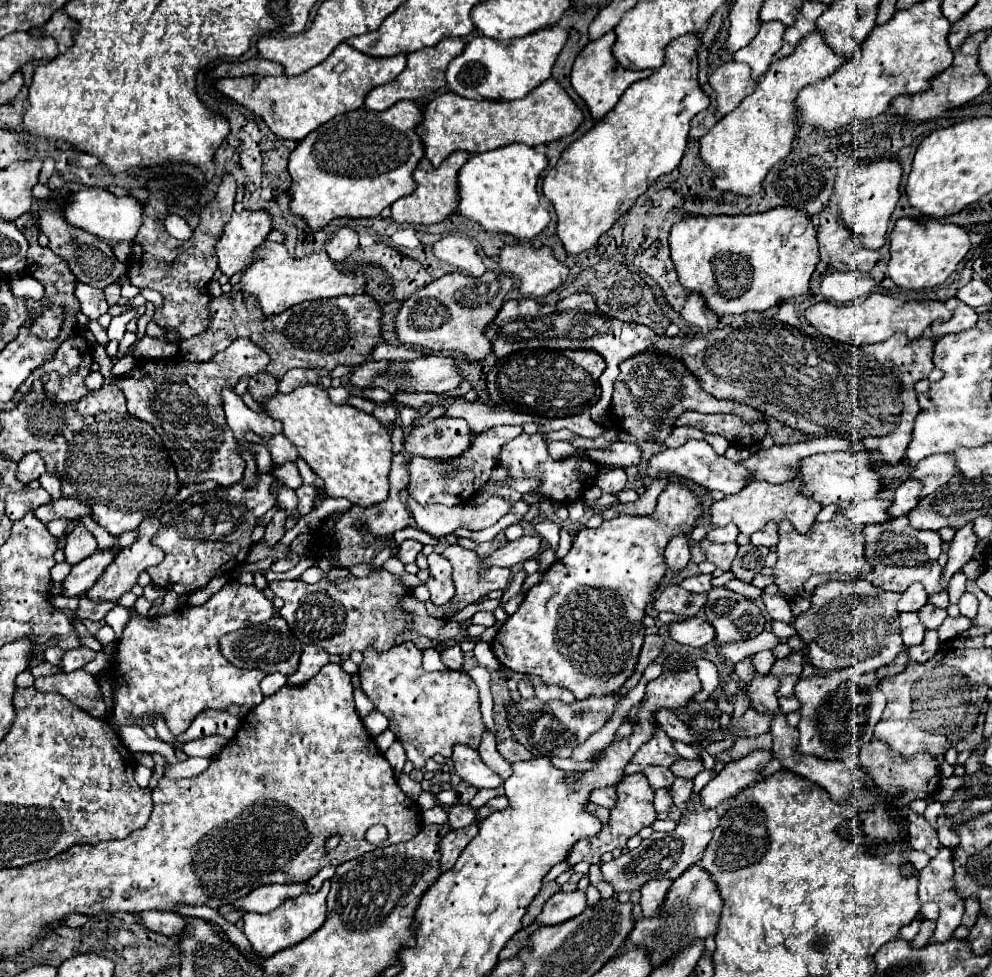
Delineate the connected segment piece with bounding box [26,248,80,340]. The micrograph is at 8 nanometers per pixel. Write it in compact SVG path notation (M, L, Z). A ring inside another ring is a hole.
M44 248L42 256L36 258L36 262L34 262L34 270L30 270L30 266L26 266L26 274L36 278L46 290L44 298L40 302L34 302L34 300L26 298L28 306L36 306L36 304L42 304L42 306L60 304L60 306L64 306L68 310L68 318L64 322L60 340L64 340L66 336L76 334L78 332L76 314L80 312L80 302L74 296L76 278L72 276L72 272L68 268L68 262L60 260L60 256L56 256L50 248ZM38 264L40 264L40 268L38 268Z

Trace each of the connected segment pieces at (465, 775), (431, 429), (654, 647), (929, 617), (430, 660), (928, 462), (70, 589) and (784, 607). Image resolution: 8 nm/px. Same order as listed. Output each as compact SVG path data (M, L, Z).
M456 744L454 748L454 770L462 778L462 782L476 788L498 788L504 782L482 762L476 750L464 744Z
M442 416L426 426L412 428L404 438L404 450L412 456L452 460L462 456L472 444L474 432L466 420Z
M654 634L654 636L646 636L644 646L642 646L642 652L640 652L640 658L638 658L636 672L634 672L632 680L630 680L630 690L640 682L642 674L644 674L644 668L660 656L662 648L664 648L664 638L662 638L662 636L658 636L658 634Z
M926 604L926 606L918 612L918 616L920 616L920 620L924 622L924 626L926 626L928 630L936 630L936 628L944 622L944 618L946 618L948 614L946 614L946 610L936 608L934 604Z
M428 648L428 650L424 650L424 668L426 668L428 672L450 670L448 666L442 664L442 660L440 660L440 652L436 652L436 648Z
M952 454L928 456L912 470L912 478L924 484L922 496L932 494L938 486L946 484L954 474L958 474L958 468L956 468L956 460L952 460Z
M98 550L96 554L78 562L62 582L62 596L68 596L68 598L84 596L96 584L96 580L104 574L106 566L112 560L114 560L112 550Z
M762 594L762 600L764 600L764 606L766 606L766 612L770 614L772 620L780 620L780 622L786 622L786 624L792 624L796 618L790 610L790 602L782 596L770 596L770 594Z

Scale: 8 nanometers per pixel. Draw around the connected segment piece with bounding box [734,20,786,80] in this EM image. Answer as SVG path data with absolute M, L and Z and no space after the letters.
M760 20L760 30L758 30L756 38L752 38L752 42L748 46L738 50L734 54L734 60L746 62L752 68L752 78L758 80L760 76L766 74L768 66L774 60L774 54L782 46L784 30L786 30L784 24L780 24L778 20L770 20L768 24L764 24Z

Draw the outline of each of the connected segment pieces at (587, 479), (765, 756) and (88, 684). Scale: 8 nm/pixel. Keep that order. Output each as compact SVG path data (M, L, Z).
M522 432L520 436L516 436L508 444L504 444L502 452L500 452L500 464L508 466L508 474L512 478L542 478L542 484L536 488L536 492L546 498L554 498L562 504L582 498L584 492L594 484L594 480L598 476L598 466L588 458L568 456L562 460L552 460L546 450L546 442L542 440L542 434L524 434Z
M756 750L756 752L750 752L748 756L744 756L736 762L728 762L720 770L720 774L716 778L712 778L706 784L706 788L700 792L702 804L706 808L716 808L724 800L736 796L742 788L746 788L758 780L760 772L766 768L766 764L772 758L774 758L772 752Z
M84 670L76 672L58 672L48 678L36 678L34 688L38 692L56 692L64 698L72 700L78 708L84 708L84 712L104 718L106 716L106 704L102 700L102 692L98 688L98 682L92 674Z

